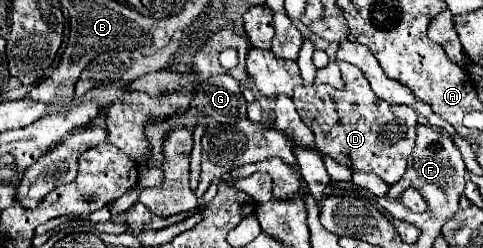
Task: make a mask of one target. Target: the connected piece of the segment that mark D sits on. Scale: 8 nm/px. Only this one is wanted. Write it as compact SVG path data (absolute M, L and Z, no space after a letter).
M337 62L345 86L339 90L327 84L295 88L293 102L301 120L313 130L317 150L333 156L351 170L367 170L381 176L389 186L405 174L407 156L415 146L417 112L407 106L381 102L359 68L347 62Z

